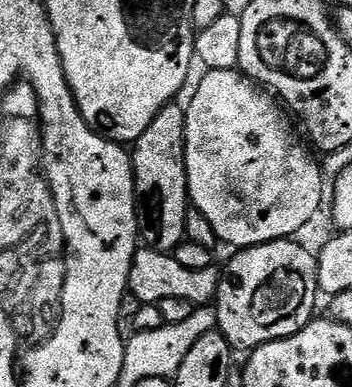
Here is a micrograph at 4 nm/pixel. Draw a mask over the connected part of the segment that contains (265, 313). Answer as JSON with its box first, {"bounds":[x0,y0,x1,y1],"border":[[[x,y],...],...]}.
{"bounds":[215,238,319,353],"border":[[[296,238],[276,239],[270,243],[260,243],[254,247],[246,247],[233,253],[229,264],[221,271],[221,280],[215,300],[217,313],[216,330],[229,342],[230,347],[240,349],[245,353],[264,343],[279,341],[299,333],[306,325],[313,322],[317,307],[319,290],[317,285],[317,258],[318,256]]]}

